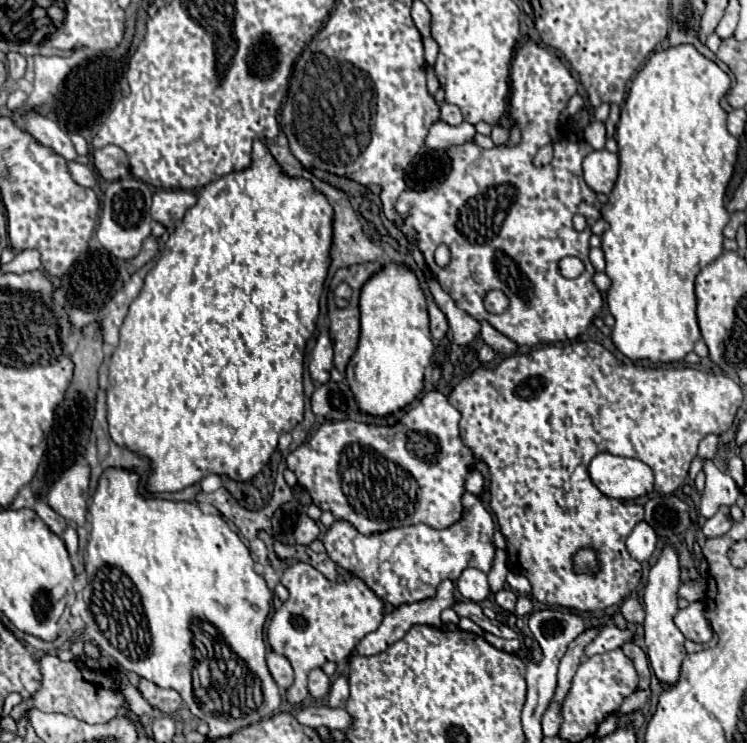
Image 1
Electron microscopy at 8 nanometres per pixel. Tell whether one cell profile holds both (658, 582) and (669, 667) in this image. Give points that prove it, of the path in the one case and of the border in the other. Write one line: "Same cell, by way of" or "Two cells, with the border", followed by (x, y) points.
Same cell, by way of (655, 601)

